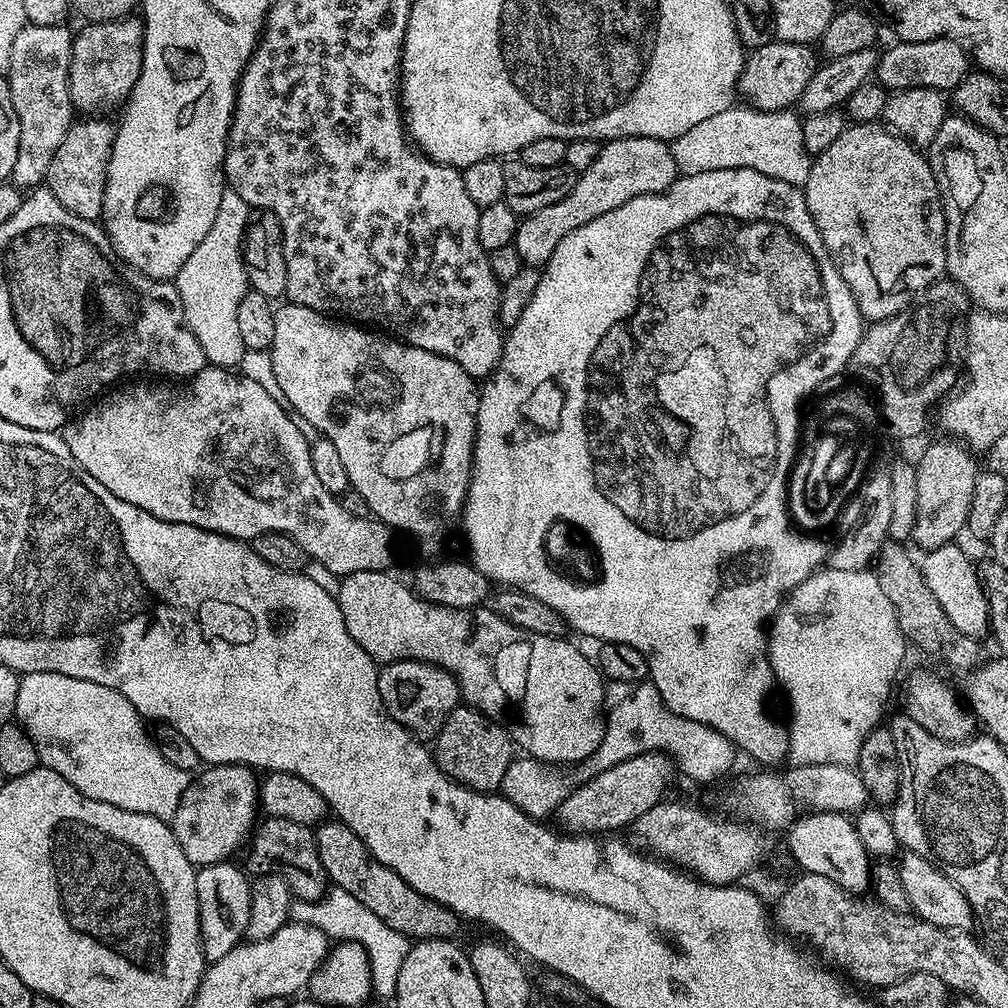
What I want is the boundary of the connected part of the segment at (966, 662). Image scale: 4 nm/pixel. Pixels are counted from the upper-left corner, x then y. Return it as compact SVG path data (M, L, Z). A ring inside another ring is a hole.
M885 541L876 562L876 573L879 586L895 608L899 629L902 630L905 641L911 645L913 643L924 652L939 653L952 667L962 672L971 671L983 661L981 641L954 630L942 606L938 605L938 598L931 593L930 586L926 585L919 563L910 559L903 548L899 541Z

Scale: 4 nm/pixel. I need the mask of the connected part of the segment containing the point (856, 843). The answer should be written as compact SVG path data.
M810 812L801 815L792 823L792 827L787 829L786 836L792 854L804 872L822 874L822 878L838 882L838 886L853 894L869 891L874 864L862 838L858 838L855 823L845 813Z

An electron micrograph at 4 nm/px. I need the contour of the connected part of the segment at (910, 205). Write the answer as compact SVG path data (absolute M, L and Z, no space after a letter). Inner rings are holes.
M849 123L822 154L812 161L810 178L802 185L806 206L822 234L822 242L854 294L865 321L885 320L908 307L921 292L945 275L946 218L934 170L916 145L897 136L883 123Z

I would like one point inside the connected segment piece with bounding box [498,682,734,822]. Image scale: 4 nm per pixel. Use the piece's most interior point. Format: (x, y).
(639, 723)

